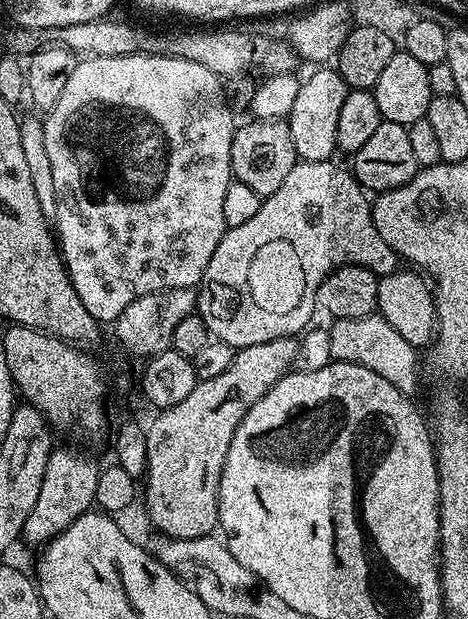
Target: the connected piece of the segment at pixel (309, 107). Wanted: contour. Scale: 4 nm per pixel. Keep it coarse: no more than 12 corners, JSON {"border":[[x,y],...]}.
{"border":[[335,67],[300,80],[286,123],[300,161],[337,153],[348,87]]}

